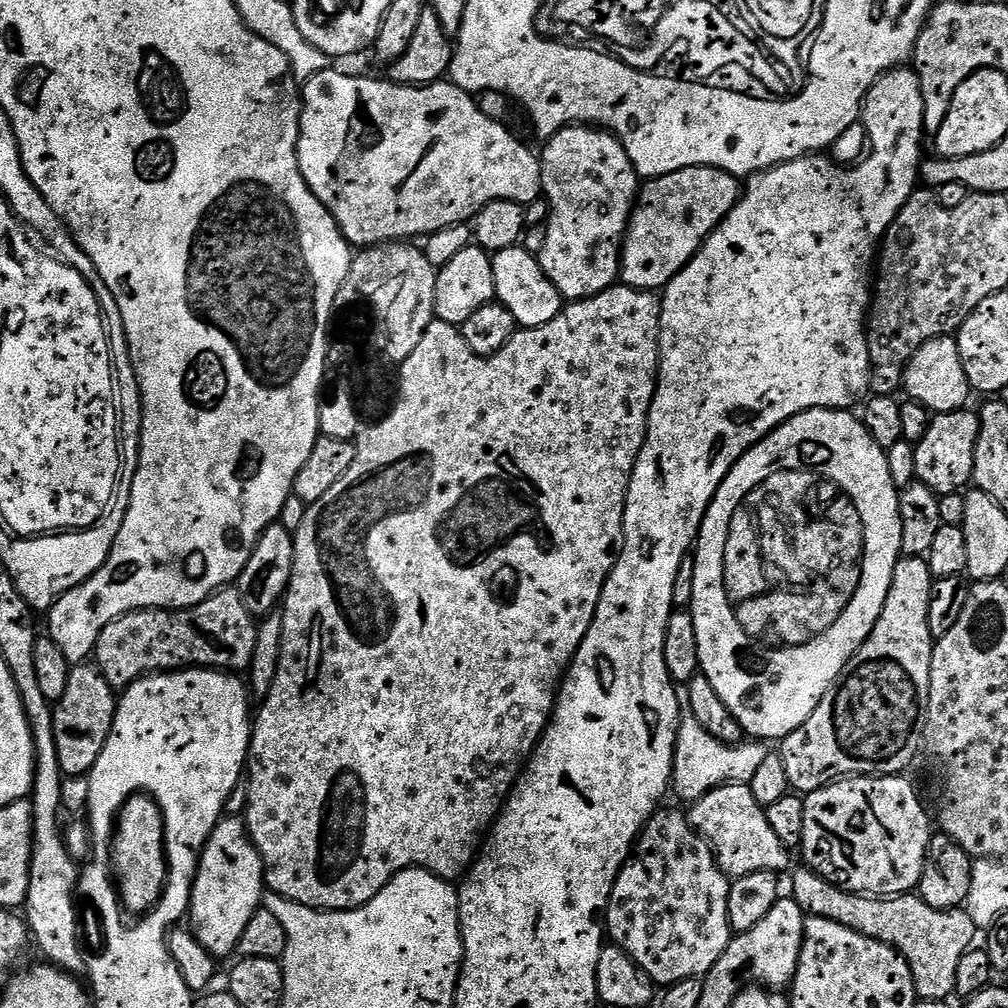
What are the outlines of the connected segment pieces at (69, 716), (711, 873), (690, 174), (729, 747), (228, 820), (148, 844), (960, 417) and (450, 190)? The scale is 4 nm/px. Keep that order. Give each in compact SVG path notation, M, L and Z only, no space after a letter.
M85 662L73 667L70 682L66 682L66 694L55 701L52 709L54 742L58 746L58 762L65 777L87 777L91 772L94 762L98 762L98 754L102 754L102 746L106 746L106 738L110 738L117 703L117 689L106 682L95 663Z
M664 806L657 810L656 813L650 817L647 824L645 824L643 832L640 833L628 857L628 863L624 865L623 870L620 872L620 877L614 882L606 909L606 936L615 947L620 948L630 958L634 958L636 965L652 980L653 985L667 986L677 984L683 980L703 978L704 975L712 969L714 962L718 962L718 958L722 958L726 946L732 941L734 935L732 924L728 921L729 898L730 878L723 869L720 868L720 864L716 861L716 856L712 852L712 847L696 833L695 828L692 826L691 819L689 819L685 813L683 816L678 809Z
M683 168L674 174L649 179L641 187L632 218L628 221L628 234L620 256L620 280L630 288L667 288L670 281L696 257L705 238L728 217L730 210L740 201L741 191L741 181L721 168Z
M690 714L681 715L672 763L671 787L682 799L695 802L710 790L720 788L724 784L751 785L754 774L769 754L769 745L764 742L741 742L739 744L718 742L714 734L702 730L702 722L698 722L698 718Z
M225 815L206 842L192 891L190 928L197 942L211 956L233 955L250 918L260 911L265 895L264 863L248 836L245 821Z
M148 794L129 797L121 808L114 833L112 864L123 909L140 916L152 911L168 883L168 855L164 853L164 816Z
M962 407L957 412L935 413L926 434L915 445L915 479L921 484L930 486L930 490L934 490L939 497L960 492L973 483L974 454L980 418L975 411L968 411L967 407Z
M329 70L310 78L302 88L302 131L300 133L300 169L310 190L327 206L328 212L336 219L340 232L349 245L363 250L377 244L389 242L408 242L412 236L427 238L433 232L446 226L463 224L471 221L479 209L485 208L495 200L513 200L515 204L527 206L530 202L541 199L540 157L531 152L512 132L507 132L492 116L487 116L476 105L477 97L462 90L451 82L439 84L394 84L391 79L367 80L364 76L343 76L340 72Z

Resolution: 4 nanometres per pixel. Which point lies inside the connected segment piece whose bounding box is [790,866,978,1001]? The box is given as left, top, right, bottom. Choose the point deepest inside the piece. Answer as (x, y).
(933, 940)

